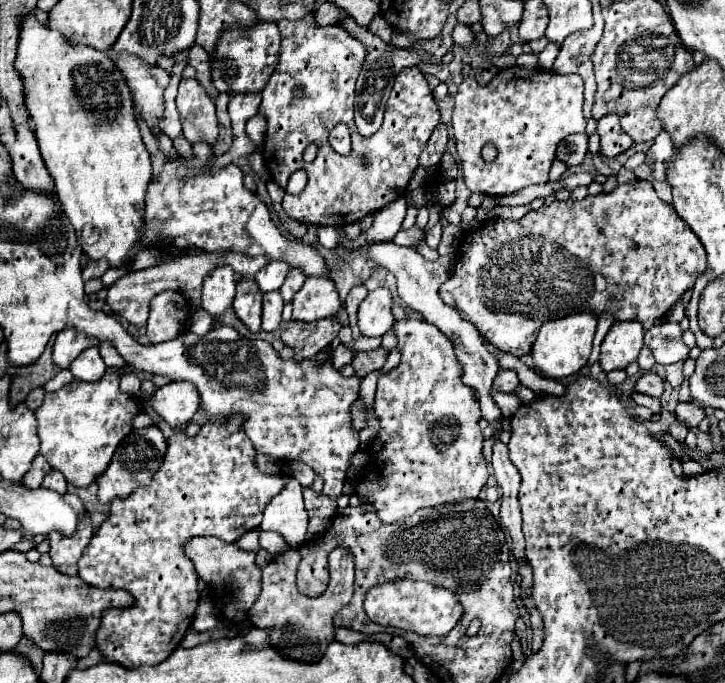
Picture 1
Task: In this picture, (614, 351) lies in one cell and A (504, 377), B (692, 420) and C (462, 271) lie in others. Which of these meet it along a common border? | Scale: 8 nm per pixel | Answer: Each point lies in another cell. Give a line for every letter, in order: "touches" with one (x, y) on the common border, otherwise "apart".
A: apart
B: apart
C: touches (632, 320)

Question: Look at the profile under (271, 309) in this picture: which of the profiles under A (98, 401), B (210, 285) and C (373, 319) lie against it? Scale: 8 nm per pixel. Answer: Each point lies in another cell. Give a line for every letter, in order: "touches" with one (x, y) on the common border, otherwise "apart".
A: apart
B: apart
C: apart

